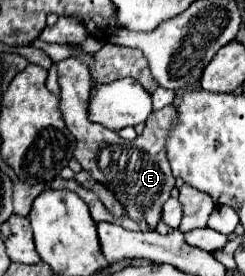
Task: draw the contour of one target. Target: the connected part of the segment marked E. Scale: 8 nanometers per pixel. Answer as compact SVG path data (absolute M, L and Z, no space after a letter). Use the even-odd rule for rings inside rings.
M71 57L57 63L57 69L59 69L59 87L61 87L59 109L67 129L77 141L73 157L93 179L97 179L101 185L113 191L113 195L123 203L131 219L145 219L151 229L157 227L161 217L161 205L169 199L169 193L175 185L175 177L171 175L171 167L163 149L167 133L173 121L177 119L175 107L167 105L159 111L153 111L145 121L143 133L127 143L115 131L105 129L87 119L87 105L91 93L91 75L87 65L77 57Z

